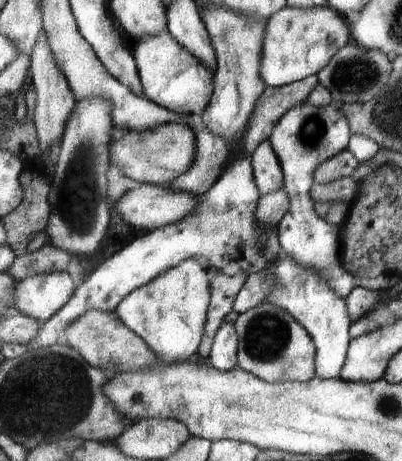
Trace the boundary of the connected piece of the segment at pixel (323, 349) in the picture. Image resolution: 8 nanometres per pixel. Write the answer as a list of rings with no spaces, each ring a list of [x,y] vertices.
[[[280,252],[278,260],[274,261],[270,271],[274,276],[274,286],[270,289],[270,294],[264,297],[264,302],[273,304],[275,307],[288,311],[302,326],[310,333],[316,345],[316,376],[319,378],[337,379],[341,377],[341,371],[349,355],[350,328],[353,327],[346,298],[339,297],[330,283],[317,271],[310,267],[305,267],[296,262],[288,253]]]

